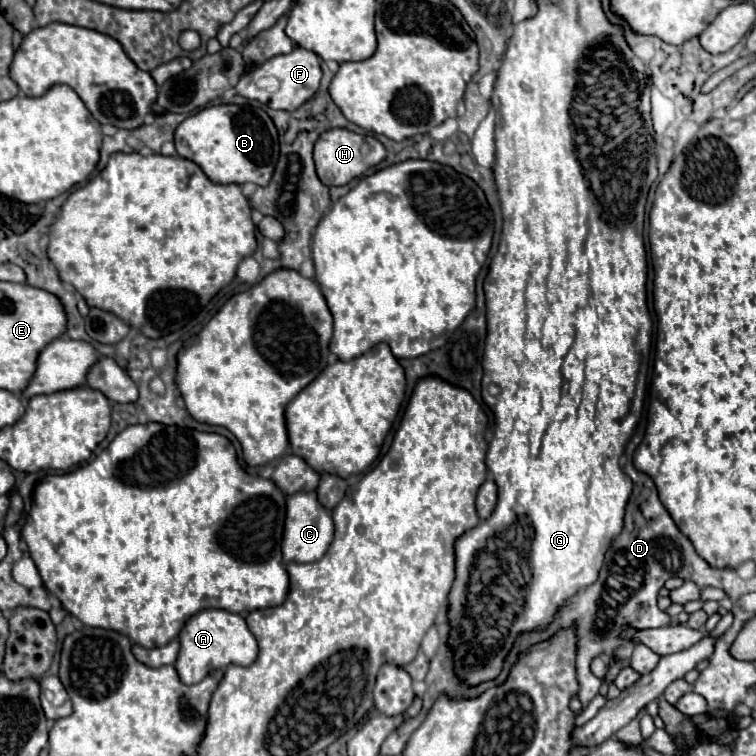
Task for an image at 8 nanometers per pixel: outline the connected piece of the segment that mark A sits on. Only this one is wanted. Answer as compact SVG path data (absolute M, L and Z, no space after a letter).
M202 610L188 618L184 628L180 630L180 654L174 664L182 684L196 684L212 670L226 668L228 664L250 666L258 656L258 642L254 634L248 630L246 620L240 614L232 614L226 610Z

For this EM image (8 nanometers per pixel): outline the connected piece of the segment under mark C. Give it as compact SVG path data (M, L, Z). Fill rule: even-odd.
M298 492L286 498L286 522L284 522L284 534L282 534L282 562L314 562L322 558L326 548L332 542L334 524L330 518L330 512L324 510L318 500L316 492Z

